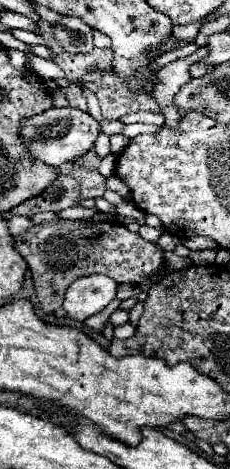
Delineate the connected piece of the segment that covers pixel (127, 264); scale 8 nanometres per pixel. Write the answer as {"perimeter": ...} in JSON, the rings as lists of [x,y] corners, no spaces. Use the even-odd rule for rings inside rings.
{"perimeter":[[[58,221],[34,225],[24,235],[16,237],[16,249],[26,259],[38,301],[44,313],[54,313],[62,307],[66,289],[80,277],[102,273],[116,283],[144,283],[152,273],[162,269],[162,249],[158,243],[144,241],[138,233],[128,231],[114,221],[86,223],[86,221]]]}

